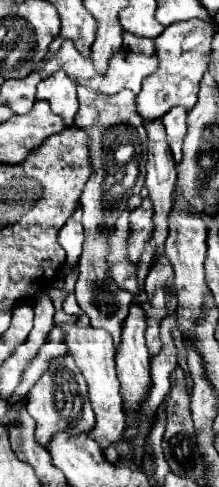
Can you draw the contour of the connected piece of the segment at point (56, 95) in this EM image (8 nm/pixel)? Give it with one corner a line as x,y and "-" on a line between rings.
59,70
55,76
45,78
37,86
37,98
47,100
51,104
53,114
61,116
65,126
75,126
75,114
79,110
77,88
75,82
71,82
71,78
63,74
63,70

